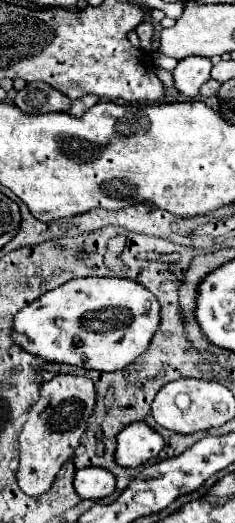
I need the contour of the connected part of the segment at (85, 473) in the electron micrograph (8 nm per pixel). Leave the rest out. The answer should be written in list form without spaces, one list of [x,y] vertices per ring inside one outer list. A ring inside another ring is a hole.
[[[84,467],[76,471],[74,487],[82,499],[100,499],[116,491],[116,477],[102,467]]]

